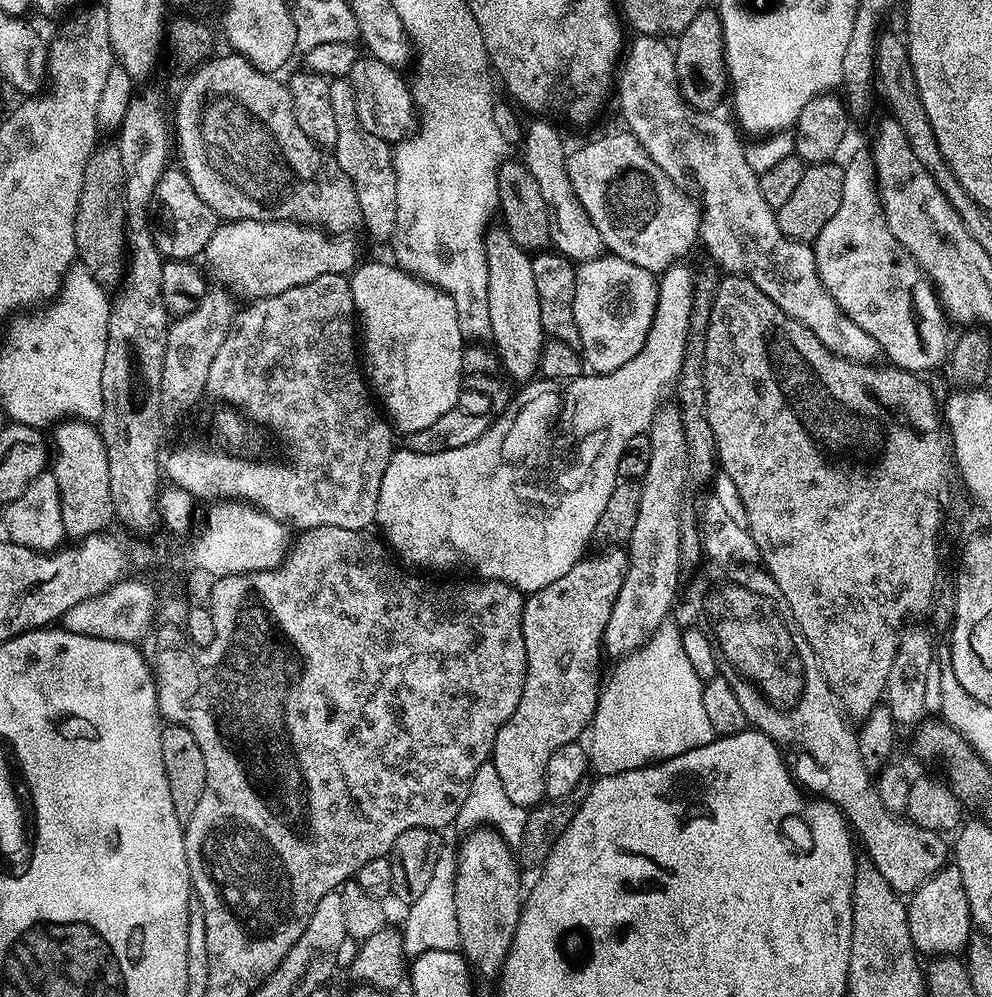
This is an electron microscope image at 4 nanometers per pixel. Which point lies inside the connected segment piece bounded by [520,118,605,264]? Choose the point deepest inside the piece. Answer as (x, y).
(572, 233)

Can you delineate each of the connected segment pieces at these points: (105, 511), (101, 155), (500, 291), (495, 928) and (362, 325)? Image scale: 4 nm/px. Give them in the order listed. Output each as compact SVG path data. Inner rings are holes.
M65 418L50 432L50 444L54 449L54 459L50 471L58 478L58 494L62 498L62 526L69 541L79 542L90 534L105 531L108 523L113 523L112 499L110 498L110 462L106 460L106 446L100 437L100 429L95 423L79 418Z
M101 143L92 149L86 162L82 194L74 218L74 240L78 260L106 290L112 290L124 279L126 241L124 227L128 211L124 201L124 171L119 143Z
M492 226L484 233L486 286L490 306L491 347L500 358L501 369L519 382L528 382L539 373L540 354L545 335L542 314L538 311L538 289L534 283L532 256L524 251L502 226Z
M490 827L469 831L456 852L454 905L457 911L459 947L471 971L484 980L495 981L506 962L506 954L518 930L522 907L517 857L509 844Z
M361 263L351 273L350 283L358 313L358 332L362 337L363 375L375 399L382 405L389 425L397 433L407 434L426 430L426 426L438 422L442 414L457 411L466 341L458 330L458 310L443 290L403 272L395 263L387 263Z

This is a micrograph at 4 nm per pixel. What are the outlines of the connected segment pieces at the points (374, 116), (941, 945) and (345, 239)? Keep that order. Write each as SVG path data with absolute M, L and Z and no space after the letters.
M367 54L357 58L347 75L354 90L358 122L379 140L399 142L405 139L418 124L418 109L413 89L410 84L408 88L407 82L400 75L397 69L391 68L386 62Z
M955 866L938 870L921 888L911 893L907 901L910 938L917 953L934 956L955 956L963 953L968 940L974 934L970 902L966 898L966 886L962 886L962 874Z
M229 220L221 223L210 238L202 253L202 264L207 275L213 281L216 279L217 285L231 290L237 297L245 296L245 301L251 302L282 294L282 290L290 290L306 282L314 282L314 278L322 274L343 276L351 273L358 264L356 238L352 234L326 232L310 224L295 224L293 220Z

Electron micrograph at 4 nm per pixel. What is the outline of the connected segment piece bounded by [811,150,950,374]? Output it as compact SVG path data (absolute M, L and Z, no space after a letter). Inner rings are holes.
M871 151L854 153L843 169L842 206L838 206L834 218L826 222L822 234L811 245L818 278L822 278L830 298L878 342L889 365L925 374L949 359L949 317L936 302L920 308L922 273L918 262L894 238L886 222L880 193L876 191Z

